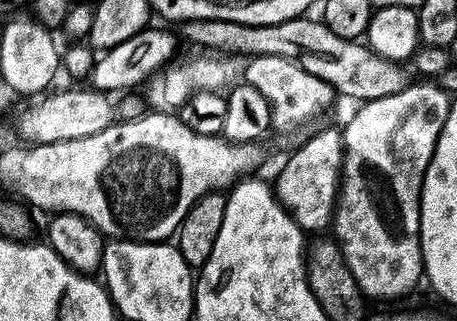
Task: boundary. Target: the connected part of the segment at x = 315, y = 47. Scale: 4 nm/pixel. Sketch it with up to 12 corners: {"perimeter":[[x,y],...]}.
{"perimeter":[[320,18],[279,25],[186,19],[198,48],[297,63],[356,101],[393,96],[411,76]]}

